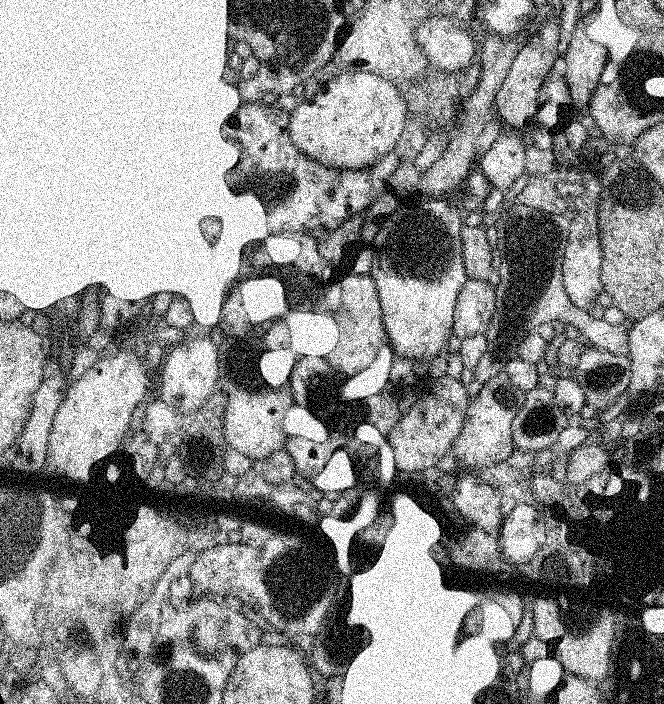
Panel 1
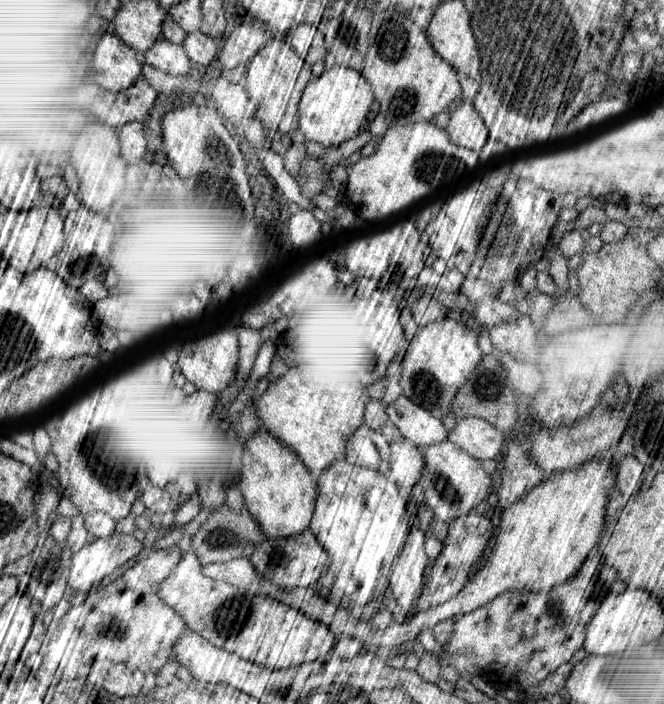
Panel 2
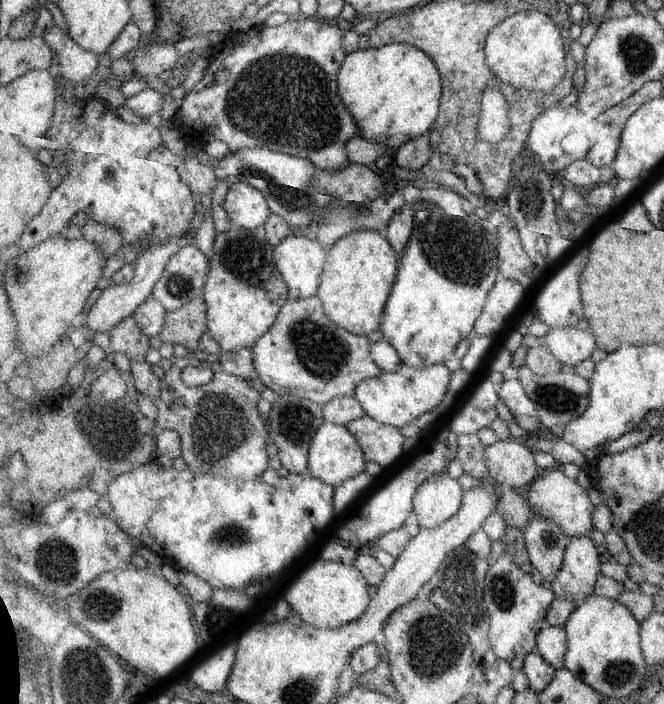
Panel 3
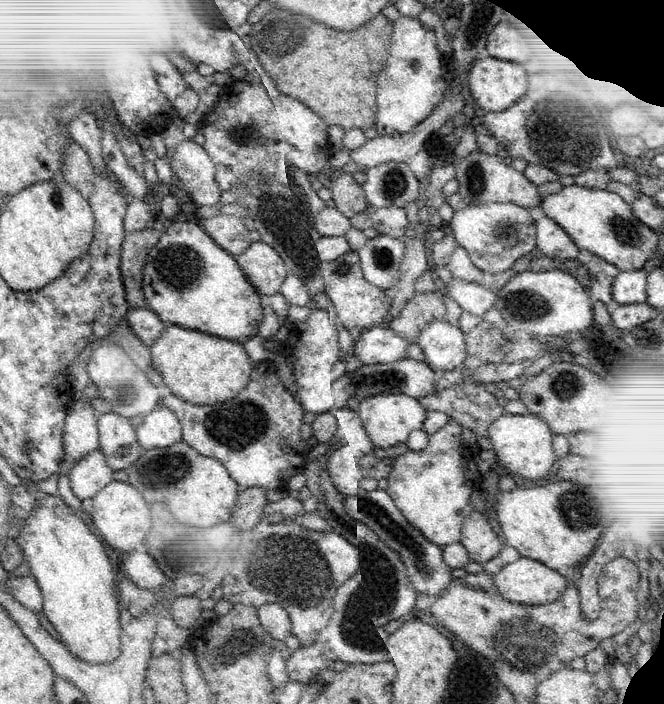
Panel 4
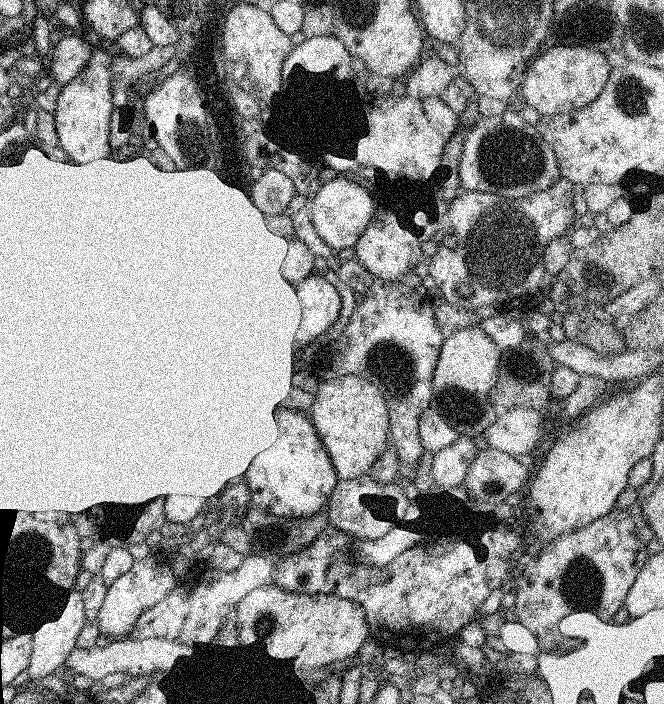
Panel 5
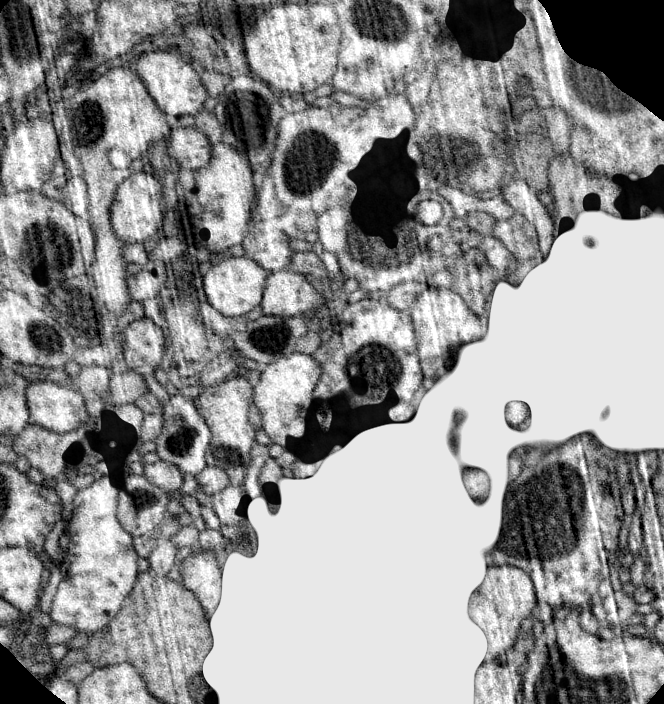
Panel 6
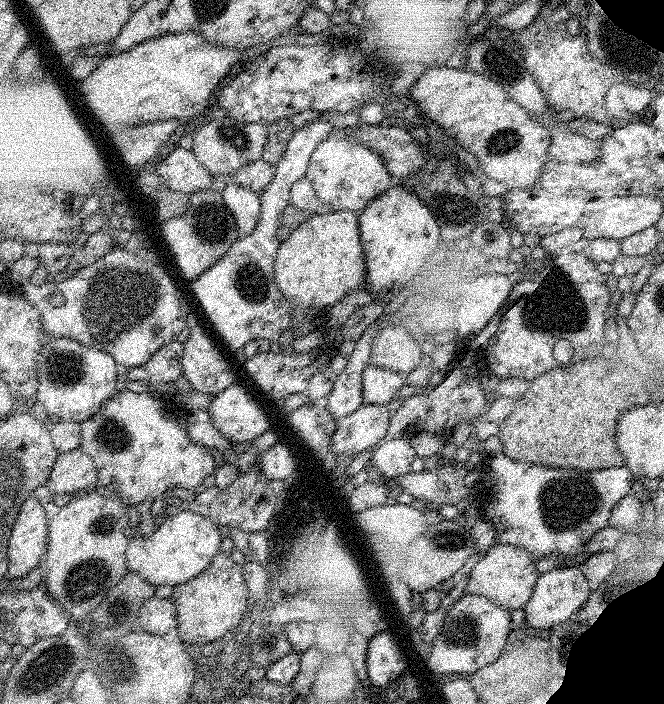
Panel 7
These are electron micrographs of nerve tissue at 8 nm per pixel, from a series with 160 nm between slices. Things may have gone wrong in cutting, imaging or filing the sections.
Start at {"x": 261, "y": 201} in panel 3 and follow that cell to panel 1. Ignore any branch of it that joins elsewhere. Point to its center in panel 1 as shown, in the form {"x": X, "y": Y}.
{"x": 236, "y": 316}

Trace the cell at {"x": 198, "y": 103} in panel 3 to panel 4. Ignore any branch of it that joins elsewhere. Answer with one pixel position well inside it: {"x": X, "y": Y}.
{"x": 19, "y": 384}

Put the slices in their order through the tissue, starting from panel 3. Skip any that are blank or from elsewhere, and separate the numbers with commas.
3, 6, 1, 4, 5, 7, 2

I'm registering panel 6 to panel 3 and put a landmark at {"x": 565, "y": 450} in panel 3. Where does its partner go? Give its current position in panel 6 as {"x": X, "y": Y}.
{"x": 95, "y": 474}

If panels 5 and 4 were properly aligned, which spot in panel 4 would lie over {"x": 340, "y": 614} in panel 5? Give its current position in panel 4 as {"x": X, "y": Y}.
{"x": 34, "y": 270}

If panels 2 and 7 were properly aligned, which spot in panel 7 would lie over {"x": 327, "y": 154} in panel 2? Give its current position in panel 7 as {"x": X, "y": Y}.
{"x": 213, "y": 513}

